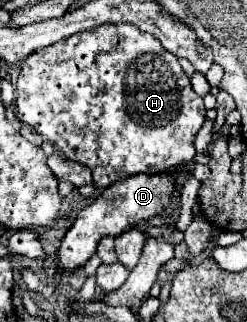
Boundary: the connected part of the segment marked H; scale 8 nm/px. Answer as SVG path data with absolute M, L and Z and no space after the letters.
M105 23L97 29L91 31L81 31L75 33L67 39L61 39L45 49L33 51L21 67L19 73L19 81L17 81L17 117L21 123L31 125L37 133L41 133L45 139L49 139L55 145L55 151L59 151L65 159L69 161L77 161L81 165L87 165L93 173L93 183L97 187L109 187L111 183L127 177L127 175L135 175L135 173L159 173L159 171L167 171L179 163L189 163L195 157L195 135L201 129L203 121L205 121L205 113L207 109L203 107L203 99L191 89L189 77L185 75L185 71L181 69L179 61L175 55L171 55L167 49L161 47L161 43L151 35L151 33L143 33L139 31L135 25L131 23L123 23L123 25L111 25Z

